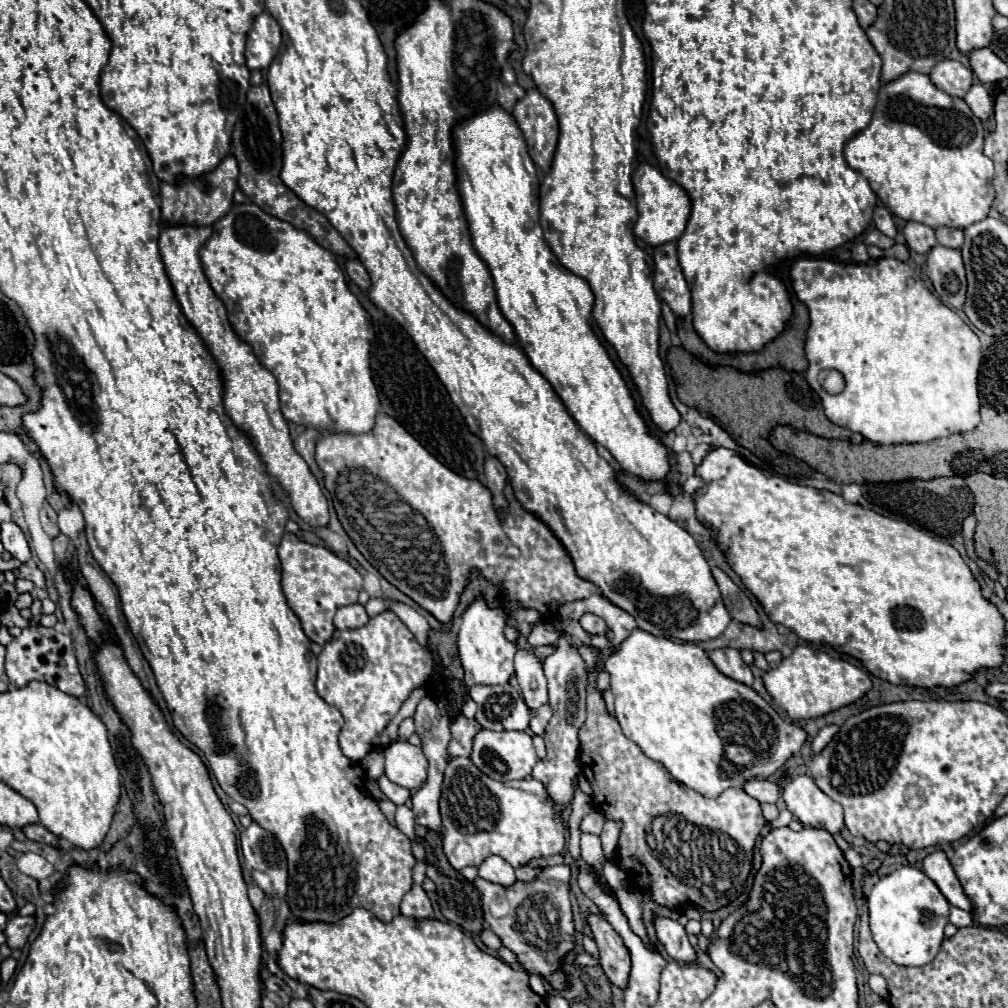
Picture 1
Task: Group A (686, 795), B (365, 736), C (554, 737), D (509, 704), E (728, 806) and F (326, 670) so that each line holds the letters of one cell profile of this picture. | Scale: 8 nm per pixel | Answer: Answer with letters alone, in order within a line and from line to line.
A E
B F
C
D

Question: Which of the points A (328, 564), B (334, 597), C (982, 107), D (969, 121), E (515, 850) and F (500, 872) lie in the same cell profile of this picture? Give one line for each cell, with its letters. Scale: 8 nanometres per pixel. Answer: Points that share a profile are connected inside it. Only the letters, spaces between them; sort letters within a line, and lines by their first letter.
A B
C
D
E
F

